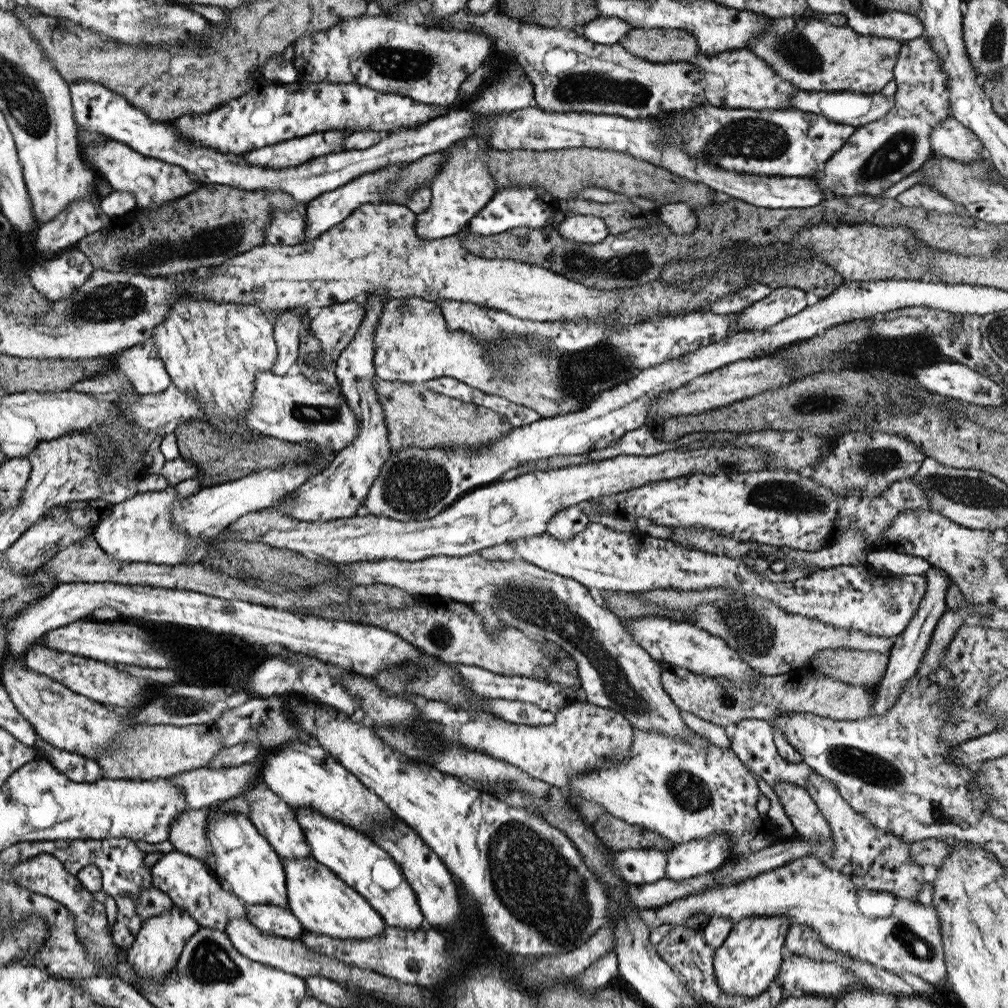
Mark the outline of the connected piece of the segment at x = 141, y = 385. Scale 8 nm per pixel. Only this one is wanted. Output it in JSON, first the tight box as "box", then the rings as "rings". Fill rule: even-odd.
{"box":[115,339,173,395],"rings":[[[151,339],[118,353],[115,367],[131,378],[140,395],[158,394],[173,384]]]}

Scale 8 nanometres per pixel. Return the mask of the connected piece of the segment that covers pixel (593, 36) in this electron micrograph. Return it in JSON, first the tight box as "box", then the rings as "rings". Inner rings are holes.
{"box":[579,15,632,45],"rings":[[[599,15],[580,28],[579,32],[590,42],[599,45],[613,45],[619,43],[621,38],[628,34],[628,31],[632,28],[632,25],[621,18]]]}

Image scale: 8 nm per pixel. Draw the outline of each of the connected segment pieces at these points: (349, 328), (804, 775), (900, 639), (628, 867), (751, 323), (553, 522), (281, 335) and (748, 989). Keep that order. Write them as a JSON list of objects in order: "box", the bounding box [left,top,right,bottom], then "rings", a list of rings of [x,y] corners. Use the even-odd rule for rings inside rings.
[{"box":[312,299,366,361],"rings":[[[361,299],[323,307],[312,317],[312,335],[323,346],[322,361],[337,361],[354,338],[366,316],[366,302]]]},{"box":[731,719,812,789],"rings":[[[744,719],[737,723],[733,737],[731,738],[731,749],[739,756],[752,775],[760,776],[768,786],[776,787],[778,783],[792,783],[806,789],[808,777],[812,773],[811,767],[805,762],[788,762],[784,760],[774,744],[774,730],[770,720],[766,719]]]},{"box":[870,566,948,717],"rings":[[[932,566],[924,574],[926,587],[924,596],[921,598],[918,610],[909,620],[906,628],[897,634],[891,649],[889,650],[888,664],[883,679],[876,690],[876,699],[870,717],[885,715],[887,710],[897,701],[908,679],[916,676],[918,668],[931,644],[931,638],[941,616],[947,611],[945,594],[948,588],[946,573],[939,568]]]},{"box":[613,848,667,885],"rings":[[[652,848],[614,851],[613,865],[627,885],[650,884],[665,876],[667,854]]]},{"box":[726,286,807,338],"rings":[[[799,286],[796,287],[776,287],[771,294],[765,296],[764,299],[754,302],[752,305],[746,307],[742,313],[738,314],[738,321],[736,321],[736,326],[732,329],[732,333],[728,335],[726,338],[730,338],[730,336],[734,336],[734,334],[740,334],[740,332],[762,332],[762,330],[770,330],[770,326],[774,327],[776,324],[780,324],[784,322],[786,318],[790,318],[794,316],[794,314],[802,313],[807,307],[806,301],[806,291],[800,290]]]},{"box":[547,505,589,541],"rings":[[[572,505],[559,510],[547,524],[547,533],[558,540],[565,541],[581,533],[589,523],[588,516],[579,505]]]},{"box":[272,307,301,376],"rings":[[[293,307],[280,313],[278,320],[273,322],[274,341],[277,346],[277,358],[272,373],[278,376],[288,374],[290,367],[299,358],[301,307]]]},{"box":[713,916,793,998],"rings":[[[785,916],[744,918],[733,924],[727,939],[715,950],[713,969],[725,993],[756,998],[775,980],[782,966],[782,946],[788,929],[793,925]]]}]

